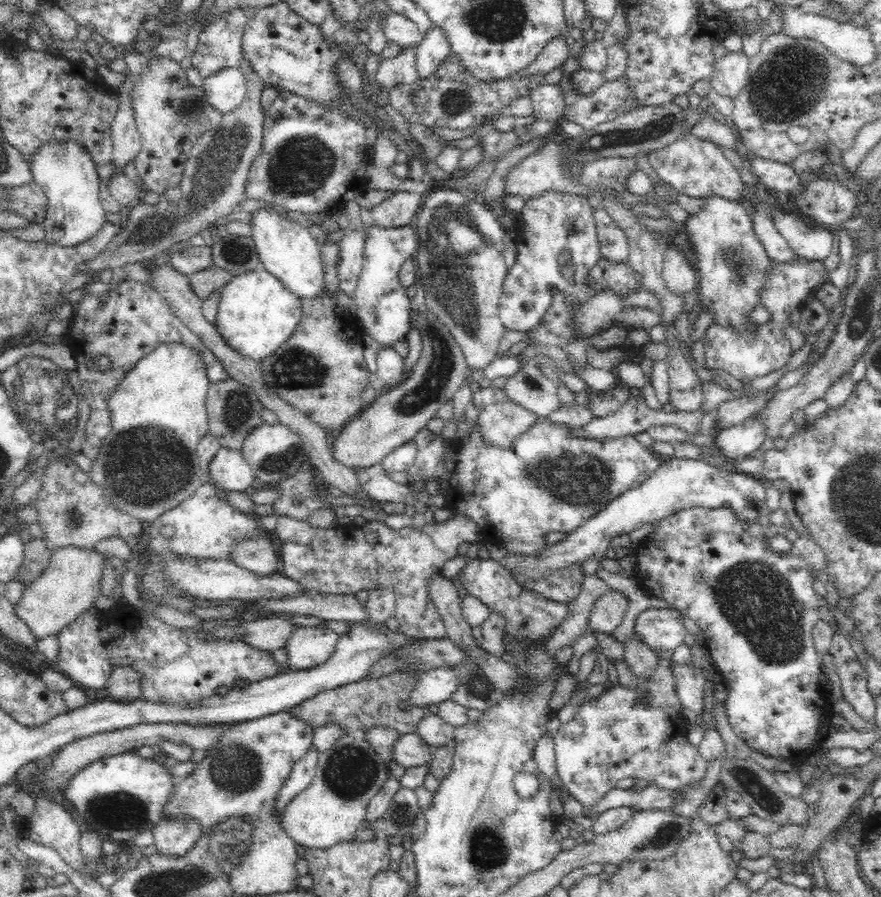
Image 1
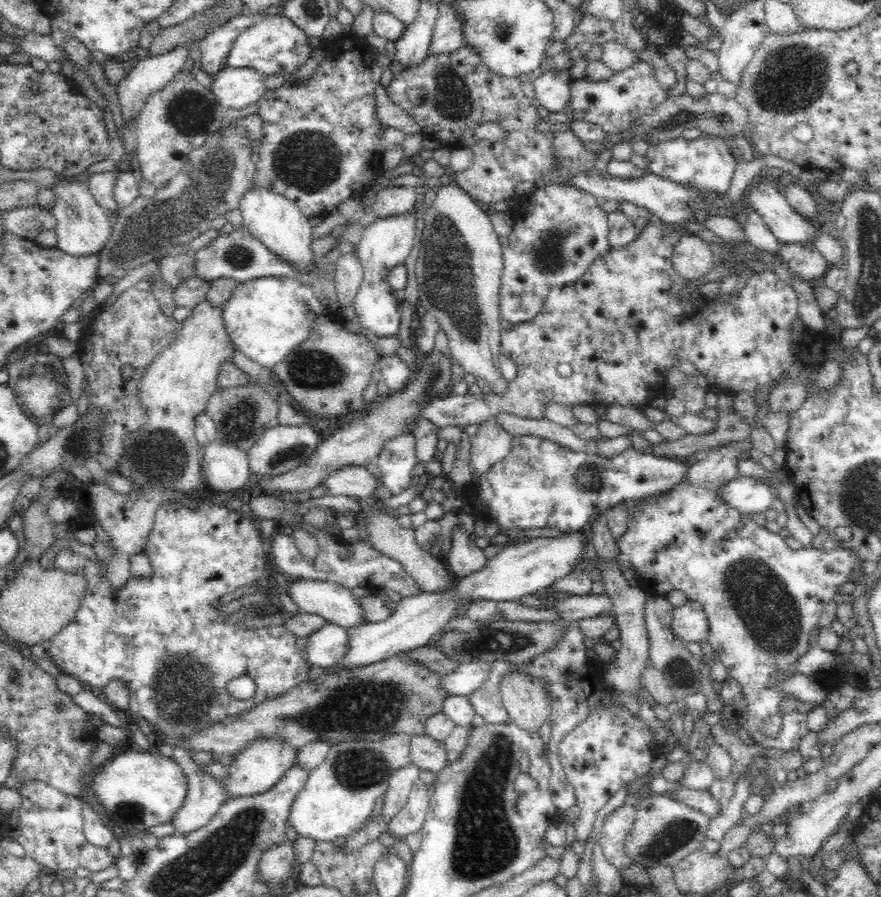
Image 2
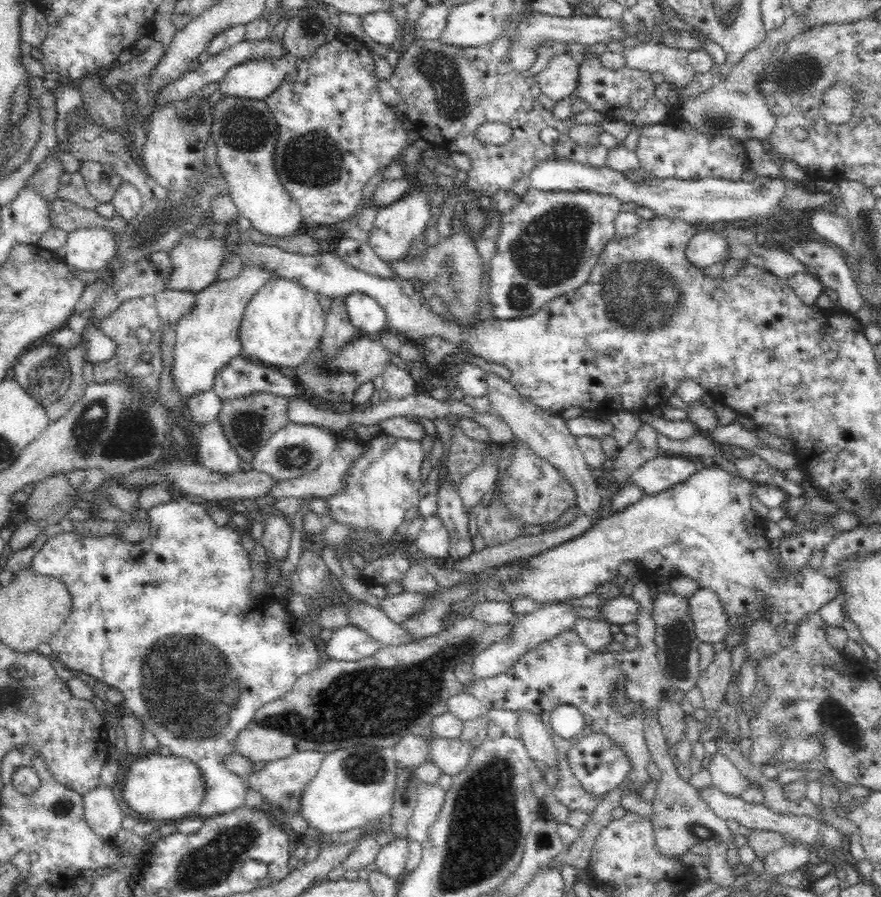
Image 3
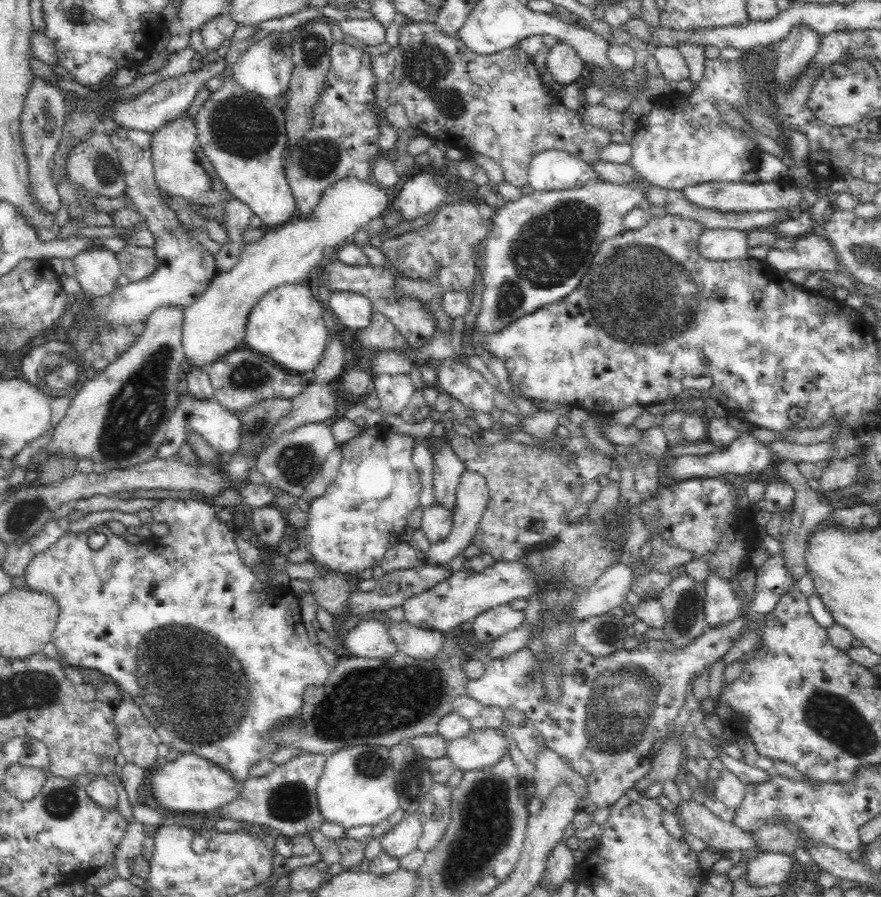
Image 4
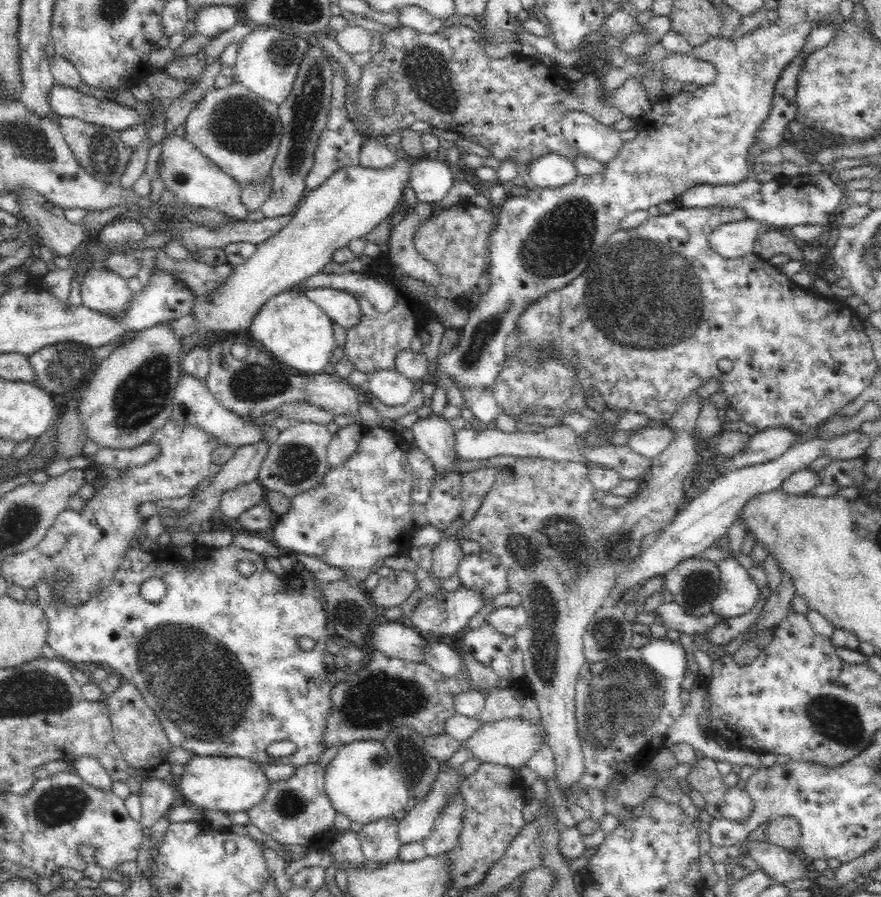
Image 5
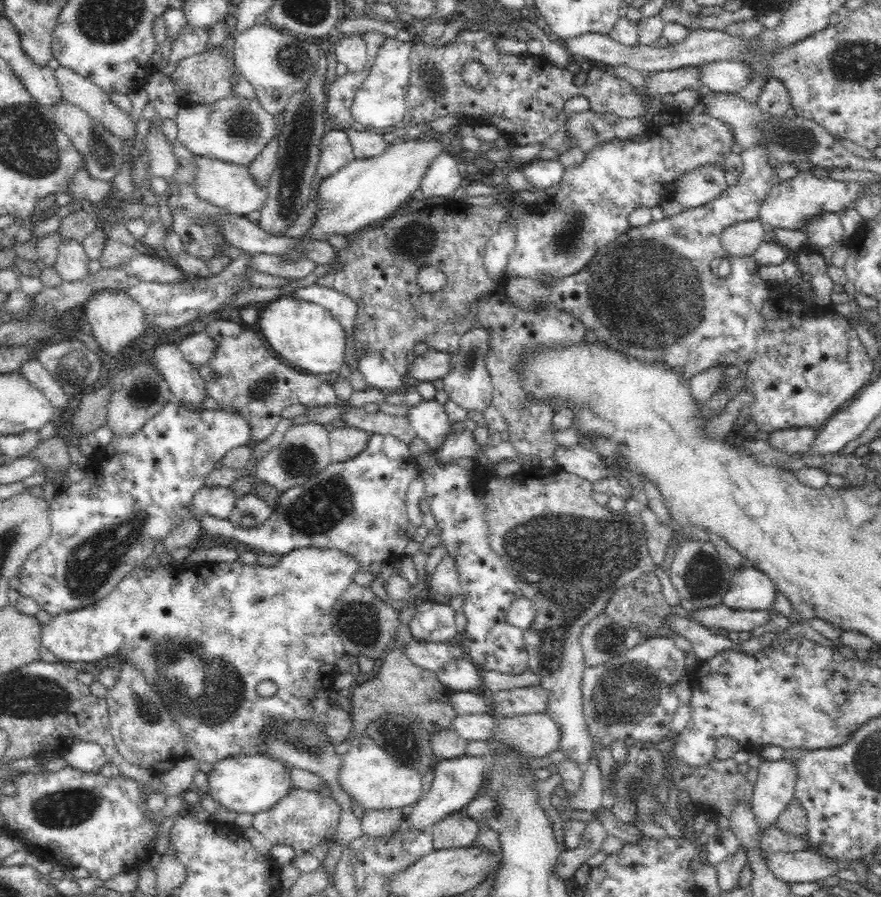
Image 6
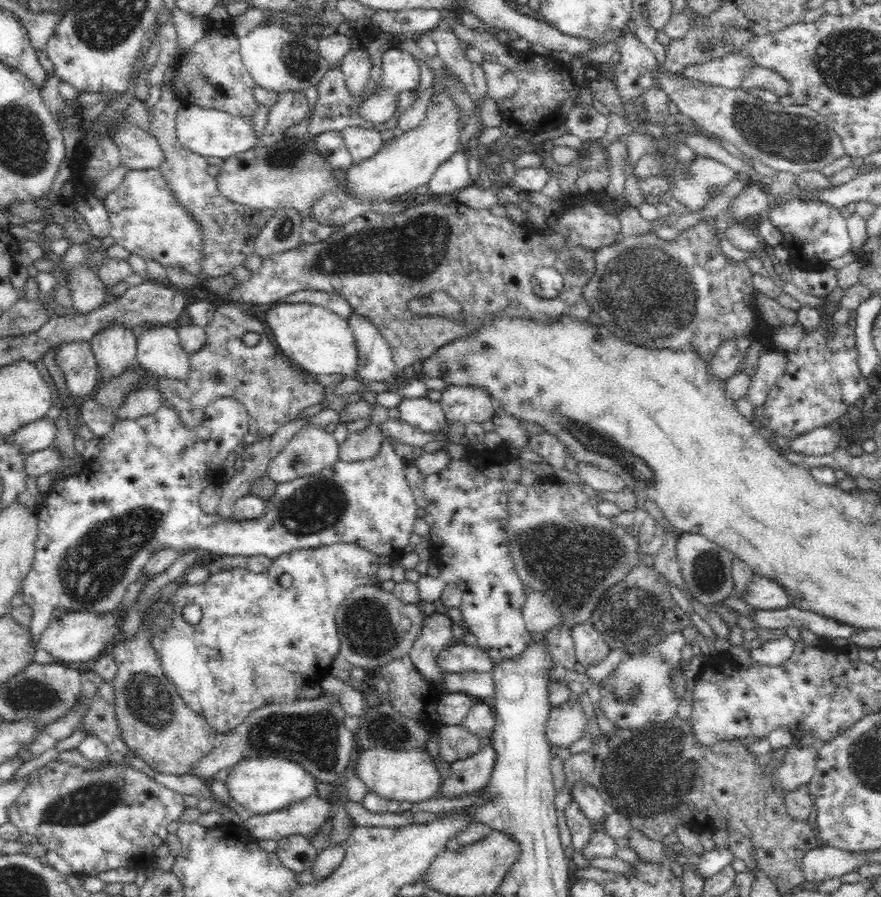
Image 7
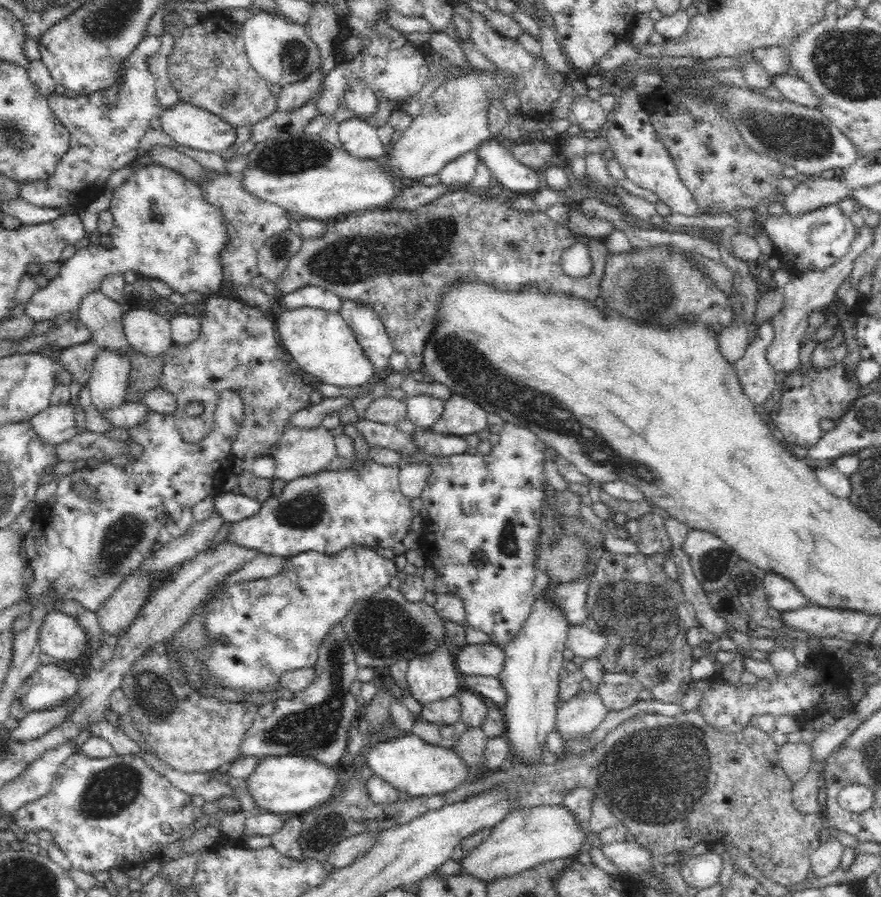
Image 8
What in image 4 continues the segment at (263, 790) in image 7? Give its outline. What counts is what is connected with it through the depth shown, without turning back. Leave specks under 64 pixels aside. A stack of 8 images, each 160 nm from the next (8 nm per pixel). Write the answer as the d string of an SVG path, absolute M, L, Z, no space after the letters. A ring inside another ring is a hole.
M182 753L174 762L160 761L157 767L148 778L149 792L161 807L174 813L206 812L210 815L221 806L236 800L244 788L236 781L236 777L232 777L230 771L193 753Z

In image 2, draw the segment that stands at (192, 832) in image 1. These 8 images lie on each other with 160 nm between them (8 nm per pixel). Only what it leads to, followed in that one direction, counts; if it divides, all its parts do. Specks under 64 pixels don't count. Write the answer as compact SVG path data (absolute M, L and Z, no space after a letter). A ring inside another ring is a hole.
M202 502L200 508L198 508L196 512L192 512L192 510L189 510L178 503L166 503L160 506L156 511L153 527L150 531L150 536L148 537L145 549L143 550L149 557L153 568L153 574L150 577L130 576L122 586L114 586L107 579L110 572L110 563L106 563L104 559L95 558L94 560L91 560L66 547L60 549L53 557L53 568L66 571L66 573L70 574L82 573L82 575L84 575L86 588L84 588L84 596L82 596L80 608L74 612L72 620L70 620L66 626L63 626L62 630L59 630L58 634L55 634L48 641L46 653L65 674L75 676L83 683L90 684L90 686L102 688L103 686L106 686L110 680L116 679L120 679L126 683L126 687L128 687L128 691L130 691L128 710L140 723L161 732L162 743L170 747L173 755L172 759L180 766L182 773L188 777L186 778L186 781L188 781L188 789L184 804L176 811L176 814L174 814L171 820L172 824L176 826L176 835L184 836L191 834L194 830L201 828L200 826L210 822L210 820L213 819L213 816L218 812L218 809L230 798L222 780L210 775L210 773L206 771L206 767L202 767L202 765L198 765L198 763L194 761L194 754L198 751L188 749L188 747L186 747L186 740L190 740L194 734L200 734L200 732L208 730L210 726L222 724L222 720L226 720L226 717L238 716L238 714L242 712L252 710L252 708L255 708L258 704L265 702L266 699L280 697L293 686L305 682L308 673L312 668L305 659L304 652L296 647L296 639L298 636L291 630L288 630L284 625L276 625L274 628L270 626L261 626L260 628L252 628L252 630L250 630L242 625L240 621L228 622L226 621L228 615L221 615L221 609L228 605L228 602L223 601L223 597L226 596L226 594L234 592L234 590L240 588L242 585L248 585L259 581L266 571L266 542L262 539L259 528L252 524L253 518L254 517L251 514L246 514L244 511L238 512L225 505L216 506L216 504L212 504L212 502ZM244 675L254 680L254 685L256 685L254 696L248 700L233 698L230 696L230 693L228 693L228 681L240 678L240 676Z

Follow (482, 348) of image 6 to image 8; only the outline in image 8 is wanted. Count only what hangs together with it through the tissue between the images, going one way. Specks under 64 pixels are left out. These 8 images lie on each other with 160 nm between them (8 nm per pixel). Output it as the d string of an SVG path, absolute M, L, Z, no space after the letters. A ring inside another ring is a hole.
M454 394L445 400L442 416L426 430L436 434L466 436L487 427L487 412L478 403Z

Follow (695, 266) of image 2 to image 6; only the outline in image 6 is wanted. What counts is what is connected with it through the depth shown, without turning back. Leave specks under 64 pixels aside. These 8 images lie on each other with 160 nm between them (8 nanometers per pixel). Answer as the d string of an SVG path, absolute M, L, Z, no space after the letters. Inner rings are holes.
M760 219L738 222L722 232L722 246L736 258L753 256L760 244L763 244L764 230Z

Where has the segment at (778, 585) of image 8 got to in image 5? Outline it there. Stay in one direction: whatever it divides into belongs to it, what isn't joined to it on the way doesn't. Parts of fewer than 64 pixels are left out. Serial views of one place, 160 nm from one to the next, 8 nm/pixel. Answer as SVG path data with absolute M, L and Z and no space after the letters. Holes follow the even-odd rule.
M728 558L718 563L721 577L722 577L722 588L721 591L714 597L711 607L712 611L716 614L721 614L723 618L735 617L745 612L748 612L760 598L760 589L750 573L748 573L746 567L740 564L739 559Z

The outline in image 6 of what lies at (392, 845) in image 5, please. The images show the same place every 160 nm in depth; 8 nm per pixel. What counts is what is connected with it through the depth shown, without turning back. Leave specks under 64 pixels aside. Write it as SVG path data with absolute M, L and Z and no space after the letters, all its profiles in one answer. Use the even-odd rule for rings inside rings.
M366 808L361 817L362 831L370 837L382 837L400 831L402 808Z

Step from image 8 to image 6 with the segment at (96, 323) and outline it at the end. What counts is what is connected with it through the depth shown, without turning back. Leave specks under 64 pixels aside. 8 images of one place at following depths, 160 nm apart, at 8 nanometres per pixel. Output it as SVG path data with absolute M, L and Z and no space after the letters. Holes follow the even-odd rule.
M64 240L58 248L57 255L58 259L54 267L63 282L82 282L95 269L92 261L78 242Z

